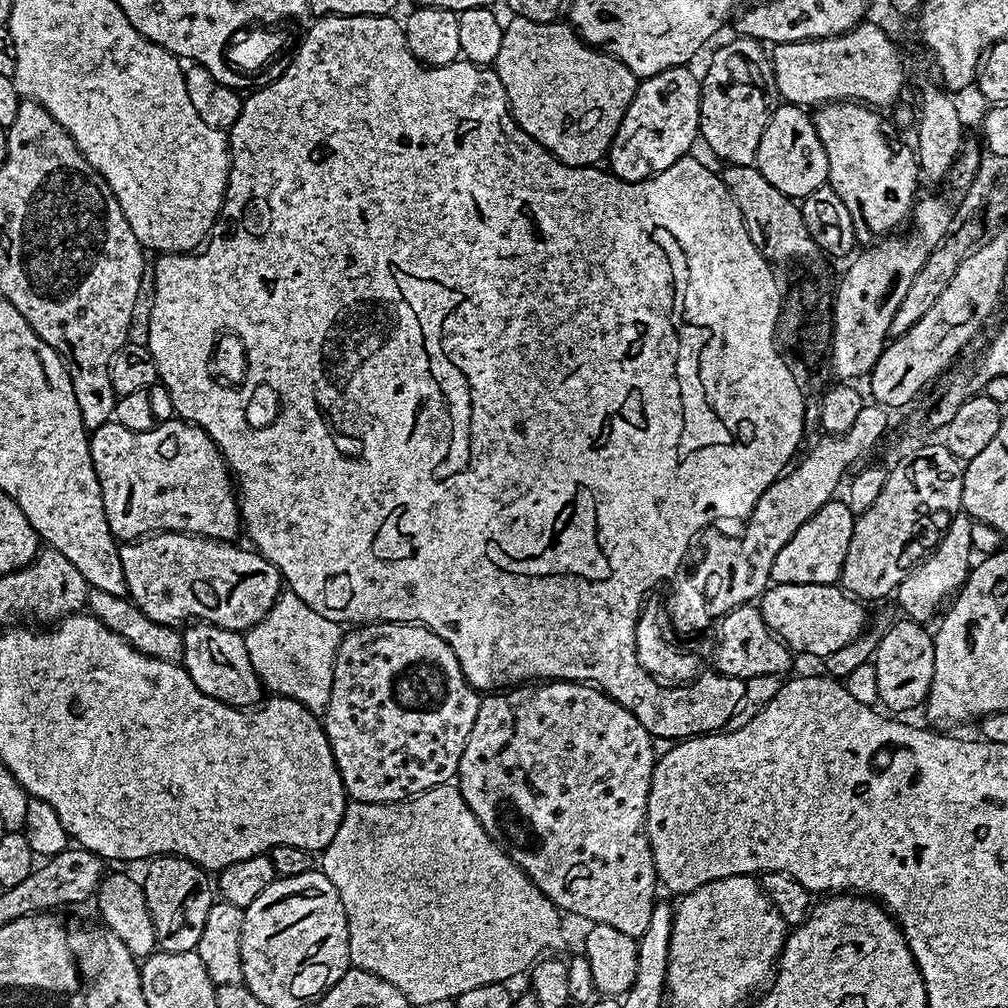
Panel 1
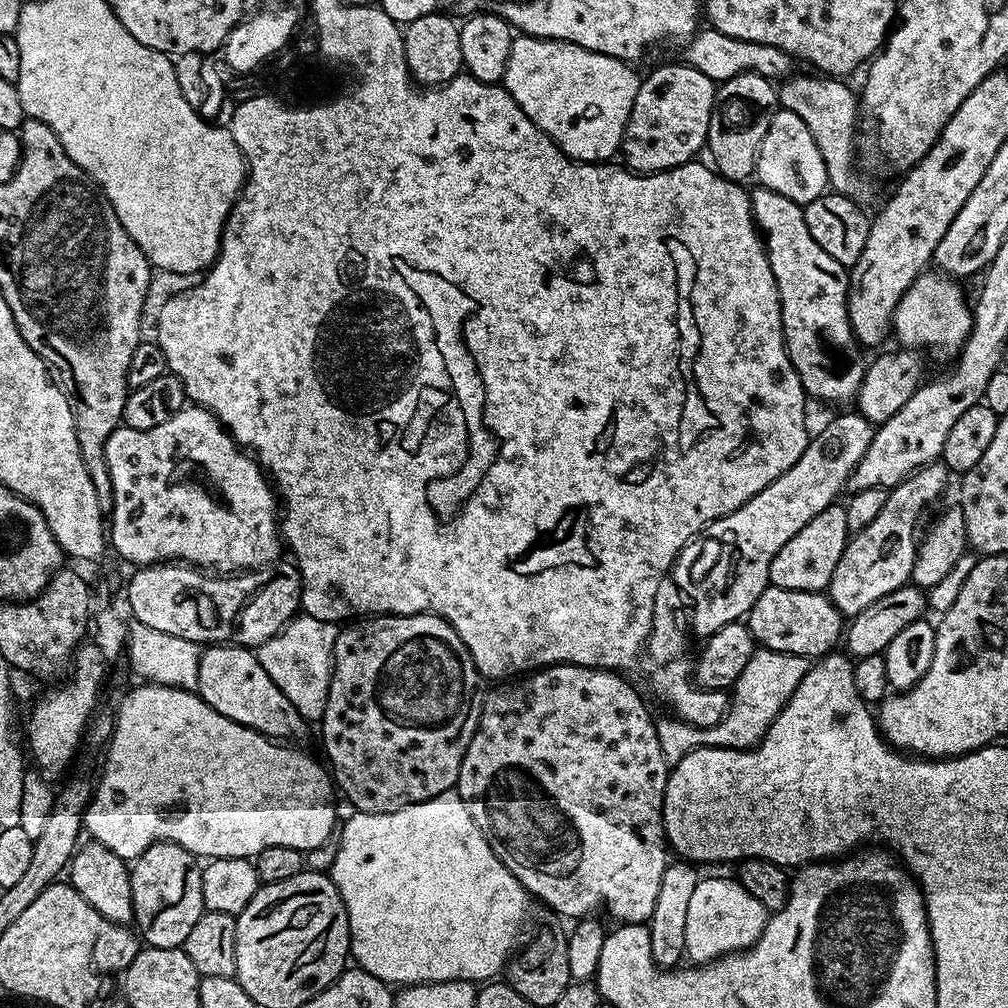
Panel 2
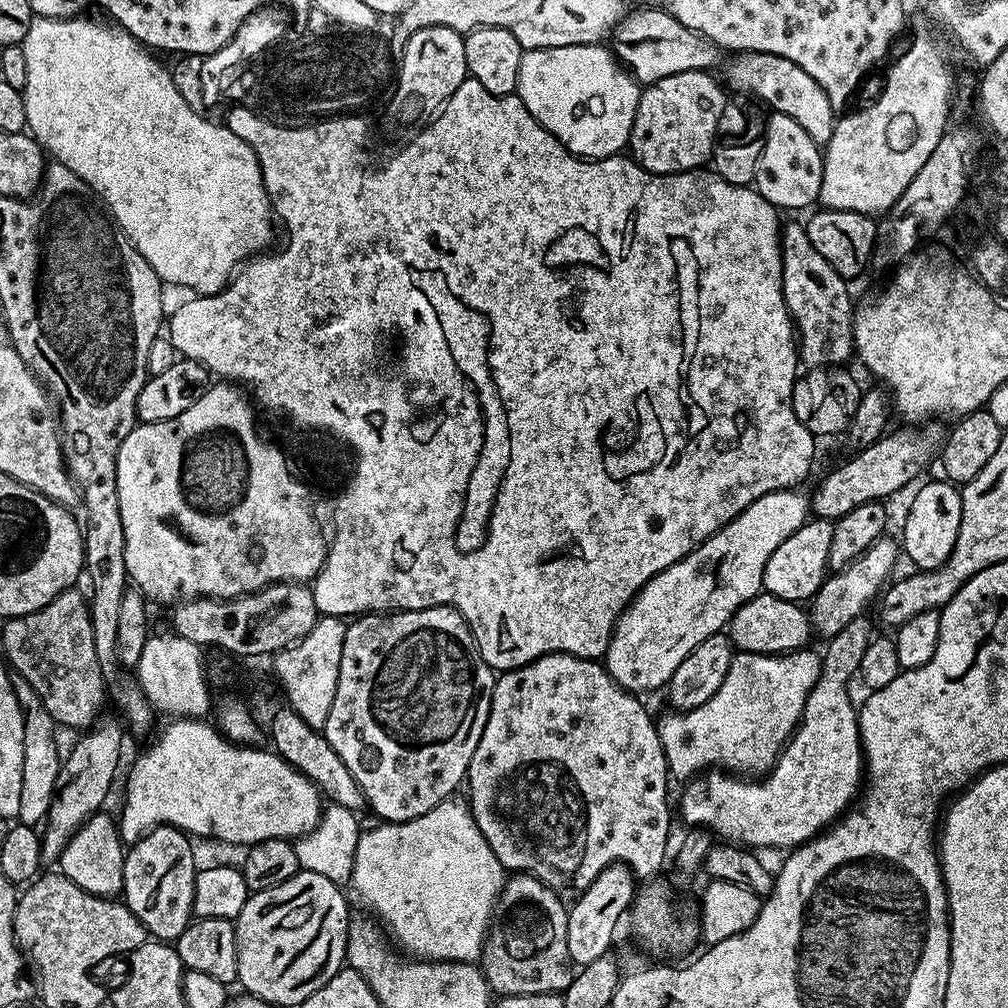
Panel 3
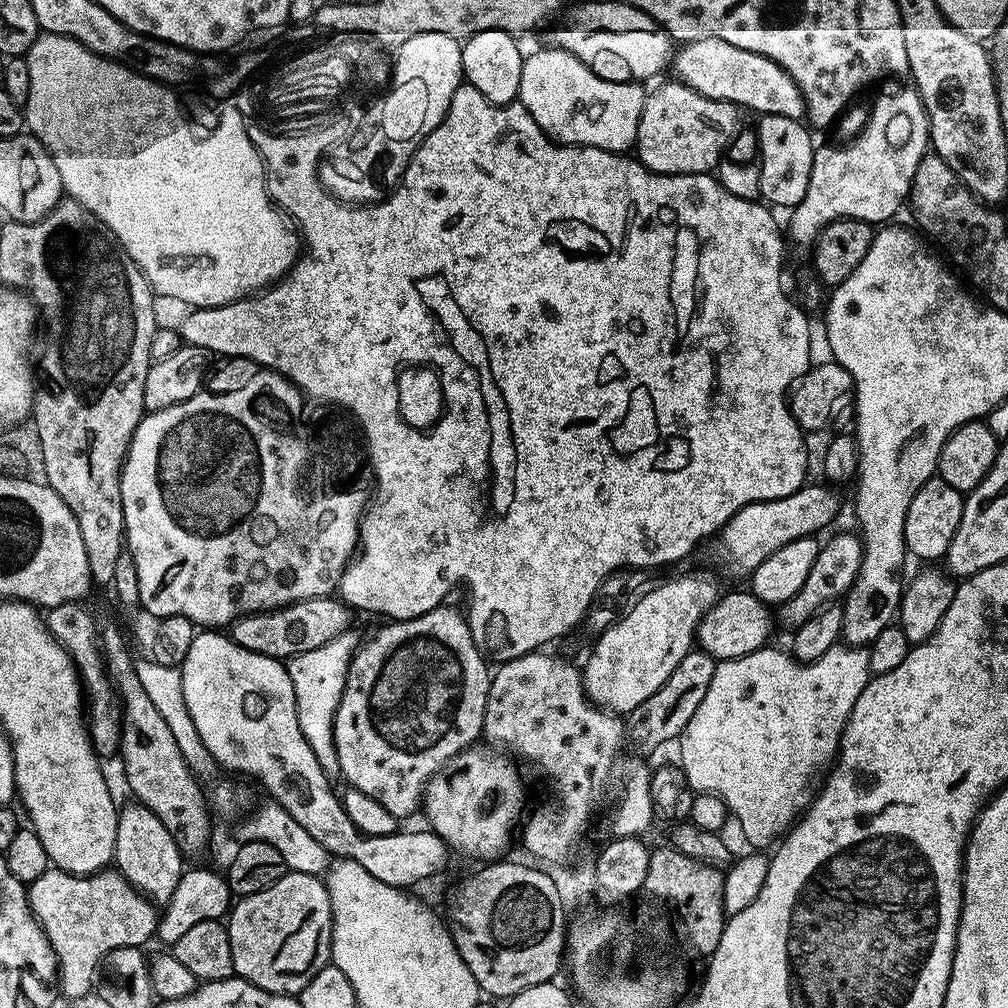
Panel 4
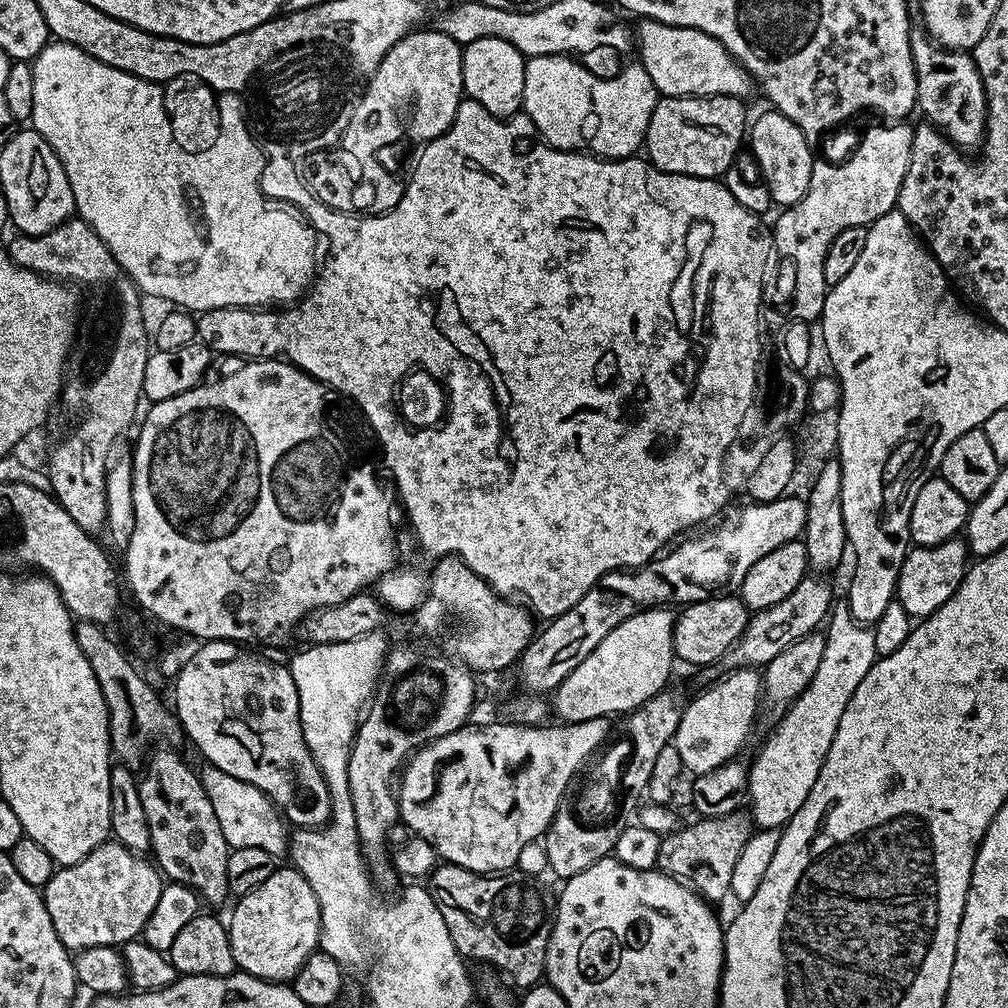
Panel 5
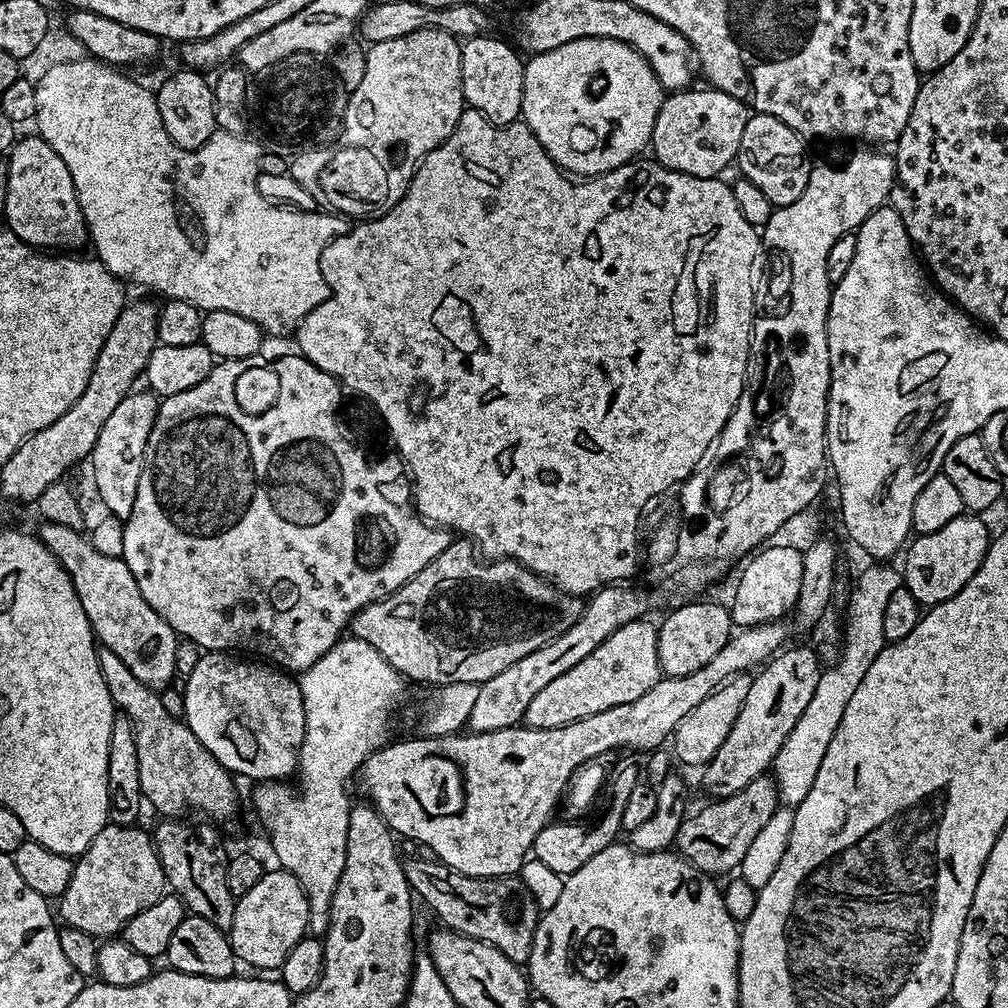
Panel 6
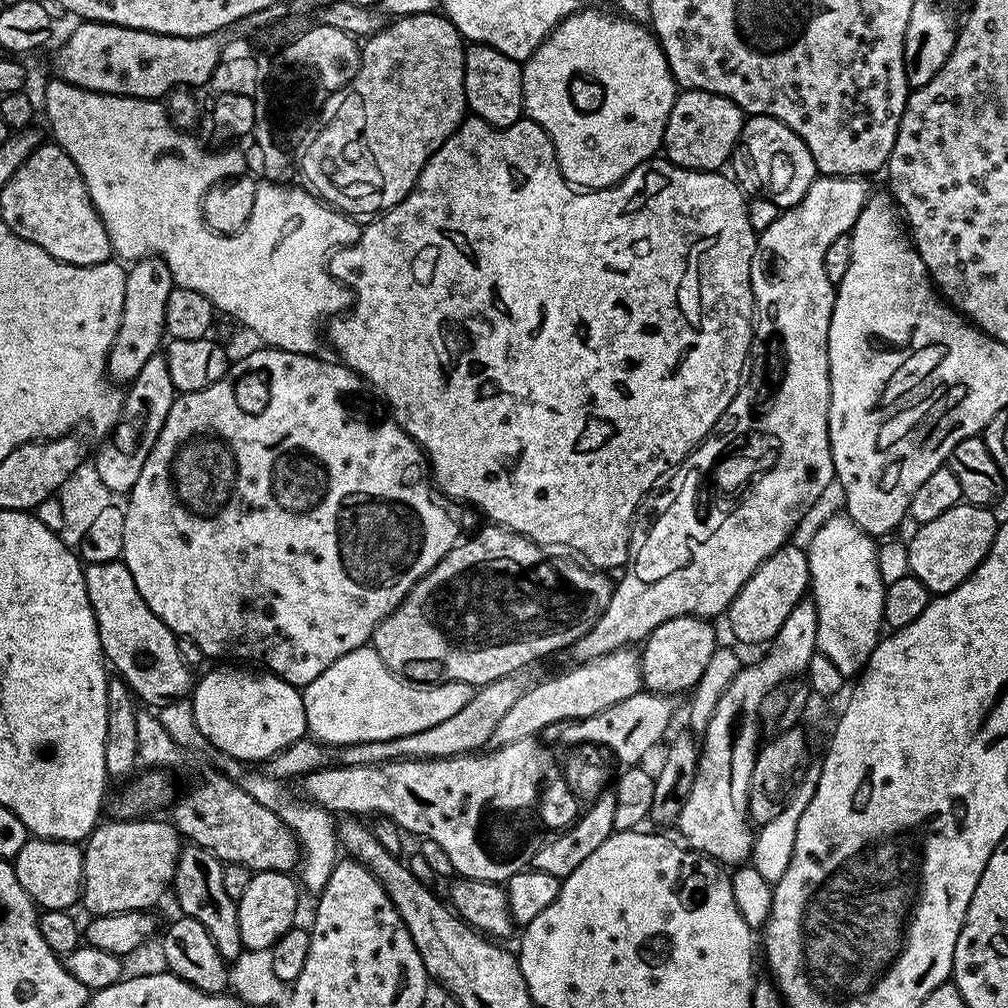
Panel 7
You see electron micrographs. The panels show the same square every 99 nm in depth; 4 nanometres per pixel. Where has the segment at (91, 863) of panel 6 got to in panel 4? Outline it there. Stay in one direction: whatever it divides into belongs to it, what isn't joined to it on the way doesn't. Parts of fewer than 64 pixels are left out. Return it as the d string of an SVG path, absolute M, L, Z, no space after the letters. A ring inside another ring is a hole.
M49 867L42 878L27 885L28 905L46 934L60 967L59 991L80 1000L92 988L96 967L119 948L140 948L156 936L158 908L121 872L101 870L90 876L74 876Z

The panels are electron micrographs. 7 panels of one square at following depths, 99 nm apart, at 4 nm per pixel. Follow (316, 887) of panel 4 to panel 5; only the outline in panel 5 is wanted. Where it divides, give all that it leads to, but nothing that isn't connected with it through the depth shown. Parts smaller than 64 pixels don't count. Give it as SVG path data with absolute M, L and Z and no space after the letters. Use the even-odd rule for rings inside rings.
M291 866L277 867L274 874L270 874L270 878L266 878L266 882L262 882L262 886L258 886L258 890L250 890L250 894L239 897L235 901L236 909L232 912L232 917L227 917L226 927L228 929L228 937L230 938L230 950L234 950L234 962L237 969L241 972L247 972L249 976L257 976L259 980L274 980L277 982L291 982L296 979L298 970L306 962L306 958L314 951L317 951L320 943L320 911L318 910L318 898L314 898L314 890L310 890L310 882L306 882L306 878L302 878L302 874Z

